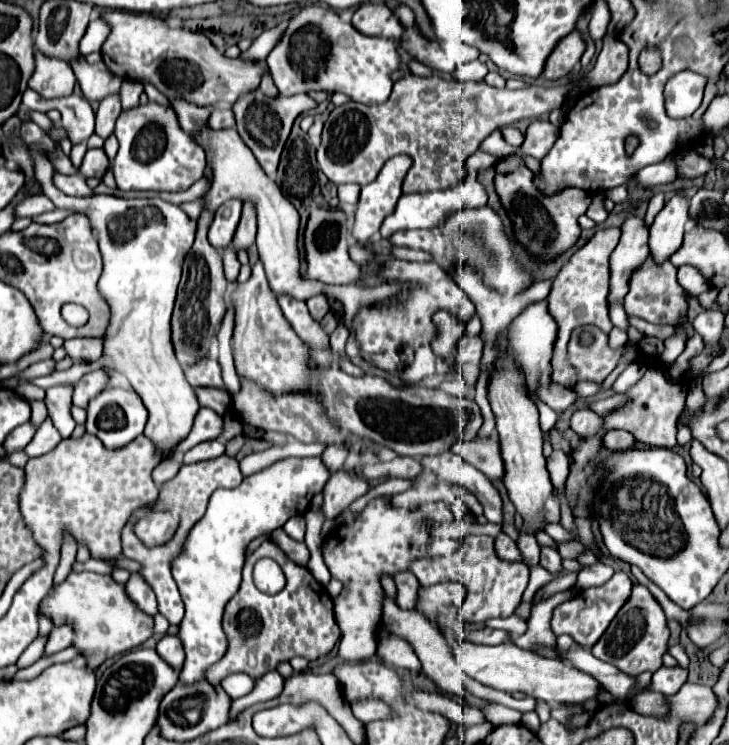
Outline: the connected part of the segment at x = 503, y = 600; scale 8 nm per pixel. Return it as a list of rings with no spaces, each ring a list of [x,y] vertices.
[[[465,536],[461,548],[441,558],[416,557],[409,564],[409,572],[415,574],[419,586],[433,586],[437,582],[457,580],[467,588],[467,598],[461,606],[463,622],[485,622],[487,618],[507,618],[521,604],[521,594],[529,582],[529,568],[523,562],[501,560],[495,552],[495,540],[491,536]]]

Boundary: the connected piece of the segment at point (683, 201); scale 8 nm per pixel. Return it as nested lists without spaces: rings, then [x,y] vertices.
[[[677,192],[655,216],[649,228],[649,234],[651,234],[649,248],[653,256],[657,256],[655,262],[667,260],[681,246],[687,220],[689,220],[689,202],[683,194]]]

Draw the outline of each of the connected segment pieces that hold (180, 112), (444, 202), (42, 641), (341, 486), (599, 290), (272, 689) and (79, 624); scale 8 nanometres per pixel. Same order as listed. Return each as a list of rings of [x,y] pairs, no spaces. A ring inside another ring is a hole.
[[[171,98],[169,102],[171,102],[173,110],[177,112],[177,118],[179,118],[181,128],[183,128],[189,136],[197,136],[199,132],[203,132],[203,130],[209,128],[211,110],[201,108],[201,106],[197,106],[197,104],[189,104],[187,100],[181,100],[181,98]]]
[[[467,170],[467,176],[451,188],[403,194],[399,198],[395,210],[385,218],[385,222],[381,226],[381,236],[389,238],[391,234],[395,234],[399,230],[437,230],[459,210],[481,208],[485,204],[487,204],[487,192],[485,192],[483,184],[479,184],[479,180],[477,180],[477,170]]]
[[[39,636],[37,640],[33,640],[33,644],[31,644],[31,646],[23,652],[23,656],[17,660],[17,666],[19,666],[19,668],[27,668],[27,666],[31,666],[33,662],[37,662],[37,660],[43,656],[43,652],[45,652],[47,638],[49,638],[49,636]]]
[[[339,470],[331,474],[329,482],[323,490],[323,504],[319,512],[325,520],[337,518],[353,500],[361,498],[369,490],[369,484],[365,480],[355,480],[345,470]]]
[[[601,228],[597,230],[591,240],[579,248],[571,260],[559,270],[557,278],[553,280],[551,292],[547,296],[549,304],[549,314],[557,322],[557,340],[555,340],[555,350],[553,350],[553,380],[565,388],[573,388],[573,368],[565,364],[565,348],[571,336],[571,330],[581,326],[581,324],[595,324],[603,332],[609,334],[611,330],[611,320],[609,320],[609,256],[615,250],[619,242],[621,230],[619,228]]]
[[[277,670],[265,672],[265,676],[257,678],[255,680],[255,688],[247,696],[233,700],[231,710],[229,710],[229,722],[233,722],[237,718],[237,714],[243,712],[247,706],[257,704],[257,702],[265,702],[265,700],[271,700],[271,698],[277,698],[281,694],[281,680],[283,680],[283,676]]]
[[[71,572],[67,580],[41,602],[41,610],[53,618],[55,626],[67,622],[73,624],[73,646],[87,656],[93,668],[99,668],[105,658],[143,644],[153,634],[153,618],[135,608],[125,594],[125,586],[117,584],[111,576],[101,576],[95,572]]]

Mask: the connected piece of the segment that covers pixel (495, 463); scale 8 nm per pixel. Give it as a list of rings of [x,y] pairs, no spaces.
[[[473,438],[471,442],[459,440],[451,450],[471,466],[481,470],[489,480],[501,480],[505,468],[499,452],[499,442],[495,438]]]

